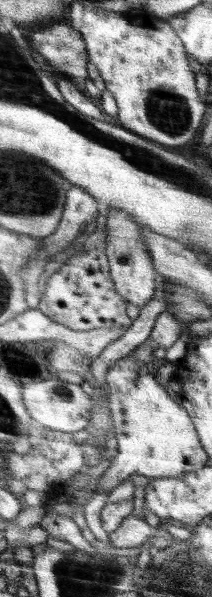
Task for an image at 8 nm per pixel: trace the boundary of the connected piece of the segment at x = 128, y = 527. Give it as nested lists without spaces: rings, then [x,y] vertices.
[[[130,514],[123,519],[113,533],[109,533],[108,537],[115,547],[139,547],[155,534],[156,528],[149,526],[139,516]]]

